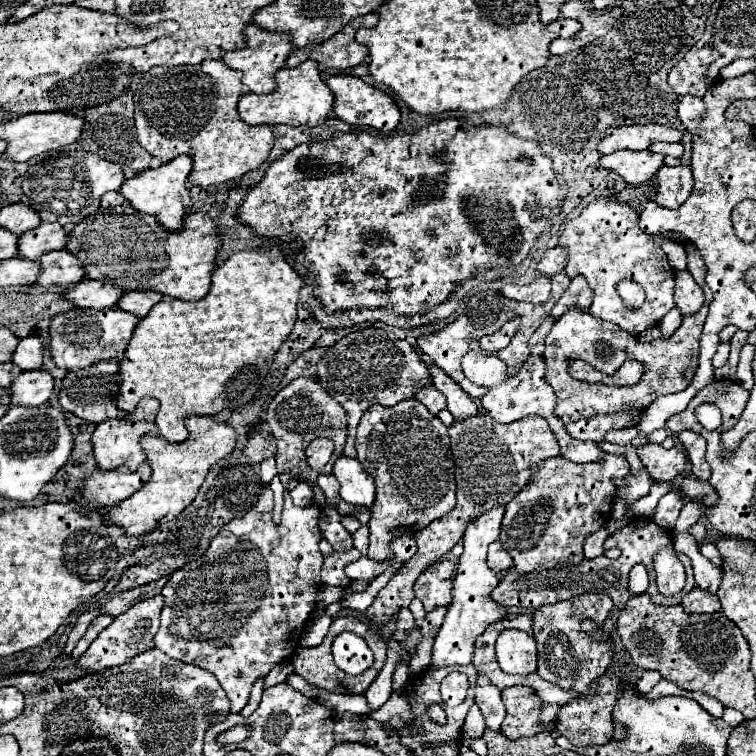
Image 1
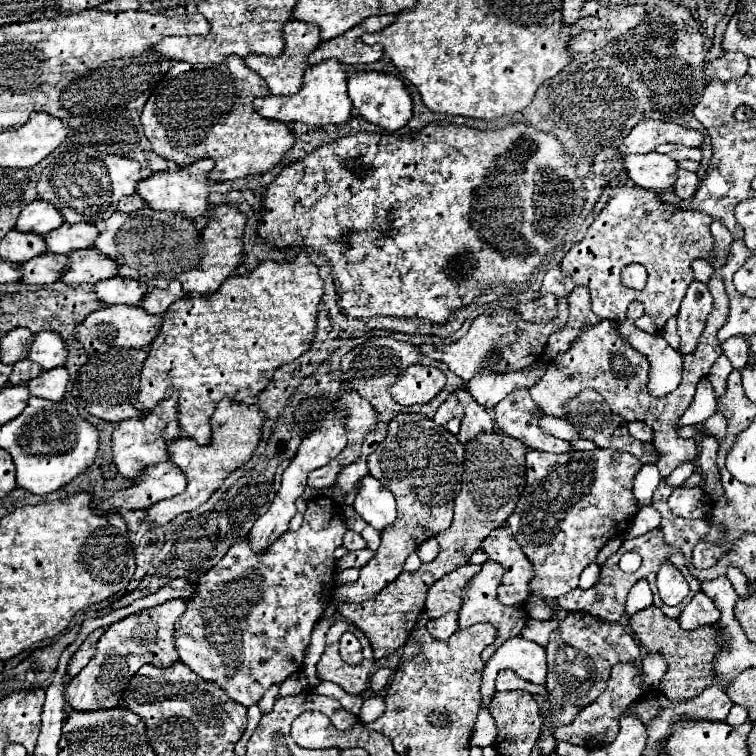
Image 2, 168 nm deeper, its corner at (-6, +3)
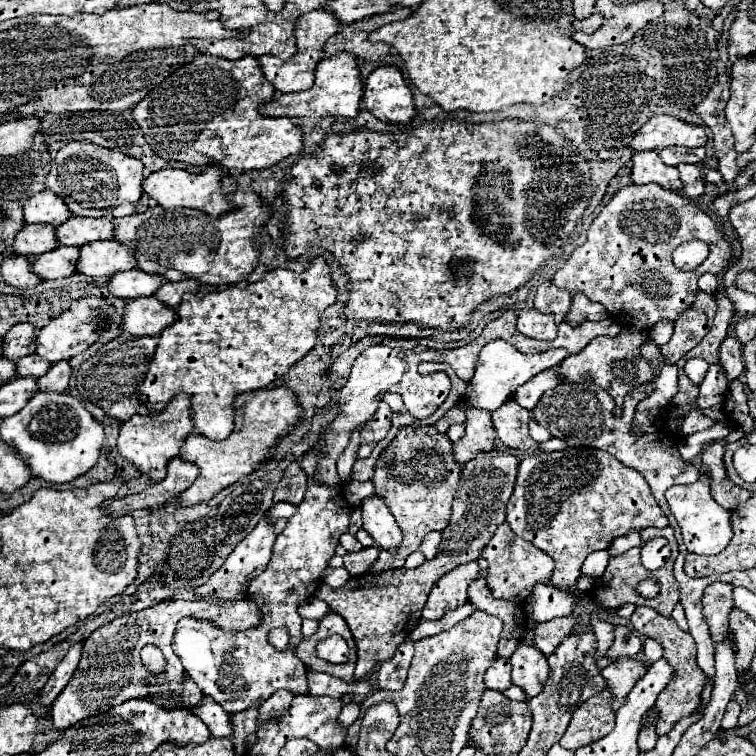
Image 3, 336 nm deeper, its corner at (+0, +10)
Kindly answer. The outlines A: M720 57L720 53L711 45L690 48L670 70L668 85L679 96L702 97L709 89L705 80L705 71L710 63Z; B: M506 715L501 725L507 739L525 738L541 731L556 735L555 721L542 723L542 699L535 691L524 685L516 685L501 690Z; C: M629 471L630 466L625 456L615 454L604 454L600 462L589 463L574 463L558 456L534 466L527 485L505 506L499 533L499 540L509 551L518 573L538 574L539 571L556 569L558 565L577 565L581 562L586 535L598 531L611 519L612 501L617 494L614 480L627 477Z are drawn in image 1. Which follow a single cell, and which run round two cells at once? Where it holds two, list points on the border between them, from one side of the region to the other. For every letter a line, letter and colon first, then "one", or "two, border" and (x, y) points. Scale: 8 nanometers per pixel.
A: one
B: one
C: one

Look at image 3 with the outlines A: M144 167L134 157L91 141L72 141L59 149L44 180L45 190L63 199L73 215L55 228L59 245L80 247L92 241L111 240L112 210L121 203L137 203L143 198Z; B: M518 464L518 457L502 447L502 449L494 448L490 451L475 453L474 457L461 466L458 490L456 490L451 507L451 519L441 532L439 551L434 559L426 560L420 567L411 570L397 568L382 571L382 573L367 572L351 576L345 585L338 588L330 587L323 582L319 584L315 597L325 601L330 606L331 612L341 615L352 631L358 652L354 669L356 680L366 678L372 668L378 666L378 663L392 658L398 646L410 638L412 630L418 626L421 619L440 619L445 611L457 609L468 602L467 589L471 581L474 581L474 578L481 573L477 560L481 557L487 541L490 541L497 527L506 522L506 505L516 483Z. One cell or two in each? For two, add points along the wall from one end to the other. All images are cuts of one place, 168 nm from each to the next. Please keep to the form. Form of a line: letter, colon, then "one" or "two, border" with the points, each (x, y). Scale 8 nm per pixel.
A: two, border (73, 216), (106, 216), (110, 218)
B: two, border (476, 561), (469, 560), (452, 568), (431, 587), (420, 612), (421, 618)

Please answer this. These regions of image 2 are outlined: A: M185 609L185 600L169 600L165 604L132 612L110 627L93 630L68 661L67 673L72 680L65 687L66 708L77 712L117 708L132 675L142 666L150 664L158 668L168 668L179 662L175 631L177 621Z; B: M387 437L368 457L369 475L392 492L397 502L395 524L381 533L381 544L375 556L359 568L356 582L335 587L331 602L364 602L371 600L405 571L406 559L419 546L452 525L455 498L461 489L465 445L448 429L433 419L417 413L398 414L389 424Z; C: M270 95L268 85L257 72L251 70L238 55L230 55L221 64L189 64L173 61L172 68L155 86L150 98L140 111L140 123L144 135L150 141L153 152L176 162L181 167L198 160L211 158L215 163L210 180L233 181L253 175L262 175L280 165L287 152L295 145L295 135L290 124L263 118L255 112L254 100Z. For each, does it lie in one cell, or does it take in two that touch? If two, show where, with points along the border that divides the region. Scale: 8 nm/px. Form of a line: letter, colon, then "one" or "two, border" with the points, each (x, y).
A: two, border (106, 628), (97, 639), (95, 651), (89, 662), (72, 678)
B: one
C: one

